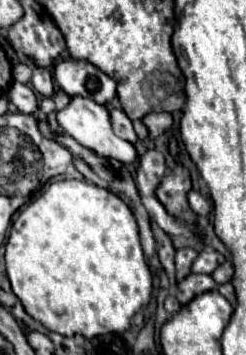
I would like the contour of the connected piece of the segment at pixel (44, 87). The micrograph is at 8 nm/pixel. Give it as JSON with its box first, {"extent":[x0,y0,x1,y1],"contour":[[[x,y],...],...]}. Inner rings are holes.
{"extent":[31,66,53,98],"contour":[[[35,66],[35,68],[33,68],[31,84],[33,84],[33,88],[35,88],[41,96],[45,96],[45,98],[51,98],[51,96],[53,96],[53,78],[51,78],[51,70],[49,70],[49,68]]]}

